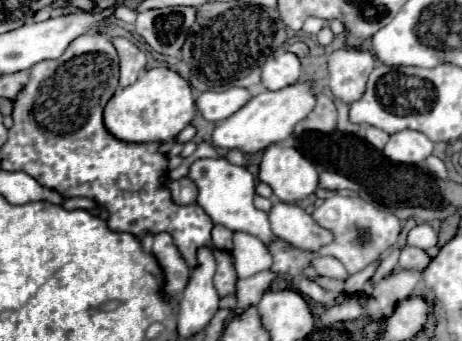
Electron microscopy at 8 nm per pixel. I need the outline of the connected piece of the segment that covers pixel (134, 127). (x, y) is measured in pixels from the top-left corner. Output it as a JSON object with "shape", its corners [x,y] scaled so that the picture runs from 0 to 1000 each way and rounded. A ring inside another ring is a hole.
{"shape":[[[329,199],[294,246],[255,264],[225,317],[229,381],[264,416],[372,416],[420,346],[424,311],[411,246],[368,199]]]}

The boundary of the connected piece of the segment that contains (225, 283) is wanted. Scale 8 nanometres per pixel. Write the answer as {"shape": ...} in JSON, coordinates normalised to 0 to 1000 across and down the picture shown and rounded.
{"shape":[[[472,733],[468,739],[468,809],[463,809],[463,833],[476,868],[502,862],[506,856],[506,821],[511,821],[511,792],[506,774],[498,762],[498,745],[489,733]]]}

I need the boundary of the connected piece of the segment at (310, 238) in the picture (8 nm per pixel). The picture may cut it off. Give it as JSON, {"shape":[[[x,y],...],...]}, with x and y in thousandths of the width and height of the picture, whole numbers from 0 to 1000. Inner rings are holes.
{"shape":[[[597,592],[580,628],[589,680],[654,733],[684,739],[697,721],[710,721],[723,704],[723,686],[693,663],[658,610],[645,598],[619,598],[619,592]]]}

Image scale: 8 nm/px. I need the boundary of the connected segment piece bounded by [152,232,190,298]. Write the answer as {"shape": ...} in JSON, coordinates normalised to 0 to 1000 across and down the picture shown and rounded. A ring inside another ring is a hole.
{"shape":[[[346,680],[333,692],[329,710],[329,745],[342,757],[342,768],[355,786],[355,809],[359,809],[359,833],[355,833],[355,856],[368,862],[372,874],[385,868],[385,856],[403,839],[407,809],[411,809],[411,780],[398,762],[398,751],[390,745],[385,721],[377,716],[377,698],[364,680]]]}

